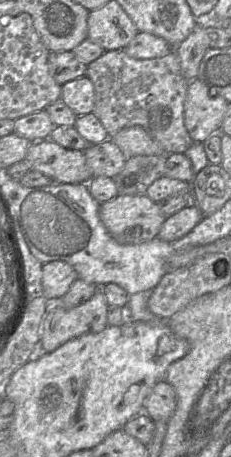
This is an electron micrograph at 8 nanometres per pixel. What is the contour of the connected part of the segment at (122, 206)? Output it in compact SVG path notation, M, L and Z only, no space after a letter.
M118 194L100 203L99 216L112 238L122 245L154 239L166 220L158 204L146 194Z

